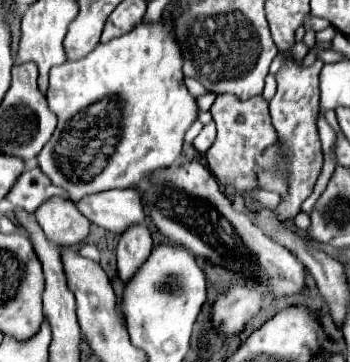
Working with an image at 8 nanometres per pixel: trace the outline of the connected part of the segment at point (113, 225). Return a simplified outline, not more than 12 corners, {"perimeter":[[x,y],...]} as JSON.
{"perimeter":[[135,188],[77,202],[89,222],[123,234],[145,222]]}

